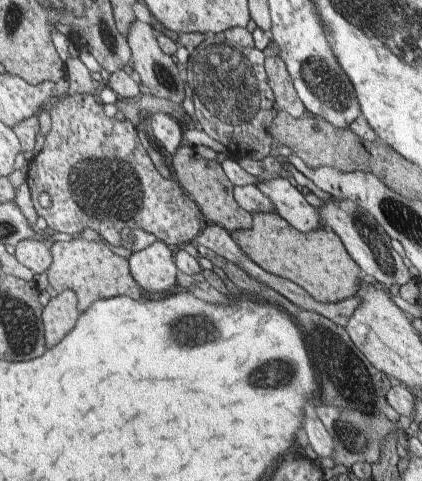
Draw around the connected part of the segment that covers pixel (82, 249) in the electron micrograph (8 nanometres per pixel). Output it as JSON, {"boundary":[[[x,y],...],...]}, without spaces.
{"boundary":[[[81,237],[70,241],[49,241],[49,245],[52,255],[50,268],[46,271],[49,284],[58,294],[64,291],[76,292],[81,314],[100,299],[124,295],[135,301],[141,300],[142,292],[130,274],[128,260],[112,252],[106,246],[105,240],[89,241]]]}

